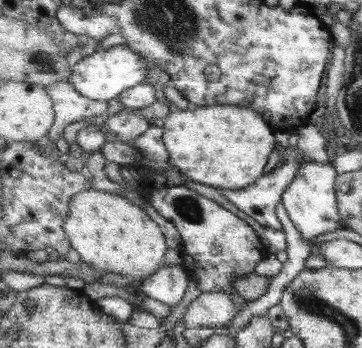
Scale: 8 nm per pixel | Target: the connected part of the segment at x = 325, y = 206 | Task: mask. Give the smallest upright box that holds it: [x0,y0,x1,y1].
[283,161,342,240]

